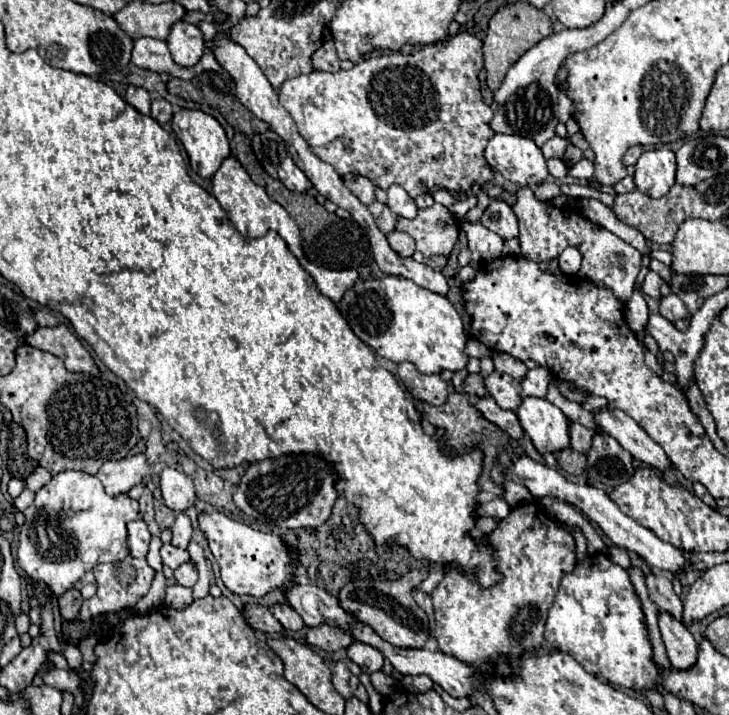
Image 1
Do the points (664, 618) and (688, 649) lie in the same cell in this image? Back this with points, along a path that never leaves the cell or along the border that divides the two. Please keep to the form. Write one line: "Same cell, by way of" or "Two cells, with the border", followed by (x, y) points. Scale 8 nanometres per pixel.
Same cell, by way of (668, 634), (685, 649)

